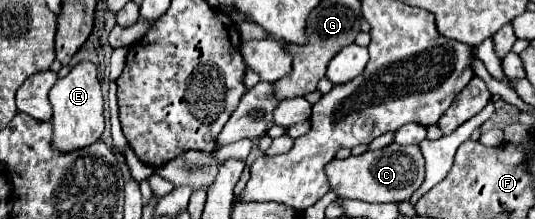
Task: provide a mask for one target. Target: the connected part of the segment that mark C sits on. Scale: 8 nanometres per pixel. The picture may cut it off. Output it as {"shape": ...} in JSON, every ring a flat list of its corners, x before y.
{"shape":[[389,144,381,150,375,152,365,152,361,156,349,156,345,160,333,160,327,166,327,174,329,174,329,184,331,190,337,192,339,198,349,198,349,200,363,200,363,202,403,202,409,200,413,196,413,192,423,184,425,178,425,160,421,154,419,146,397,146,397,144]]}

